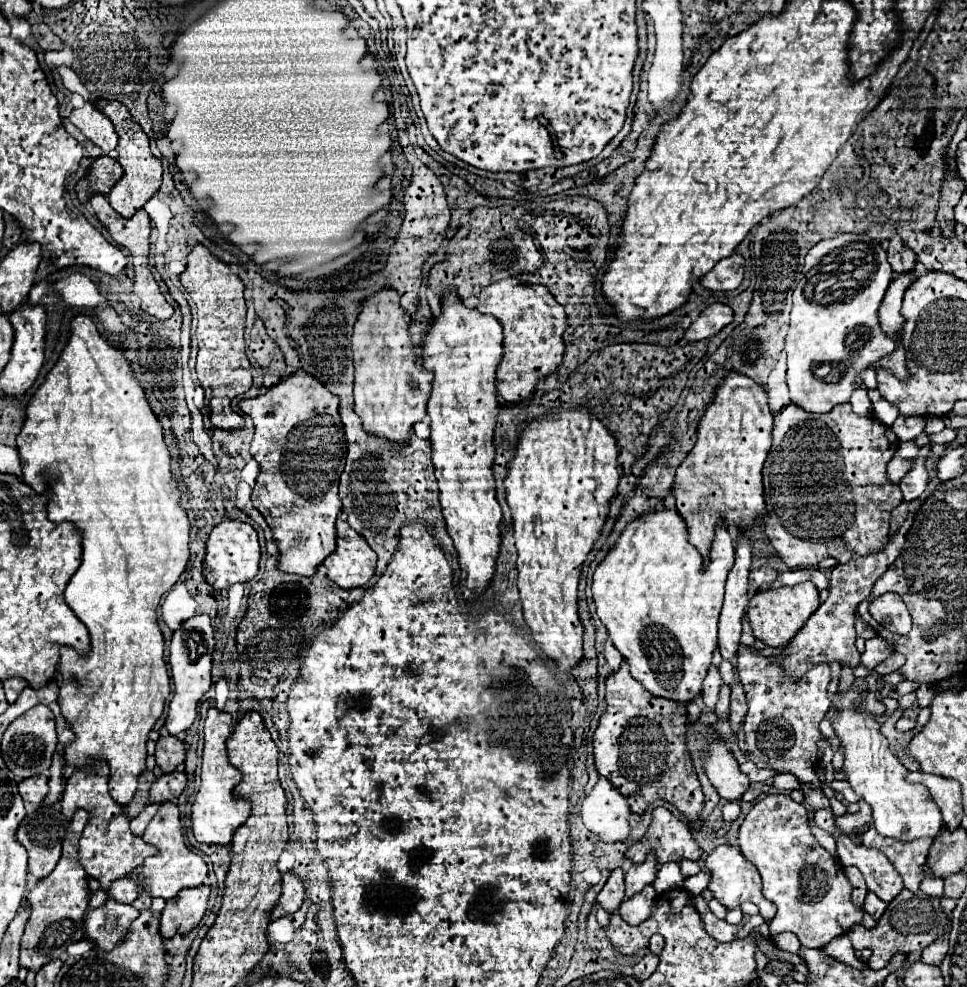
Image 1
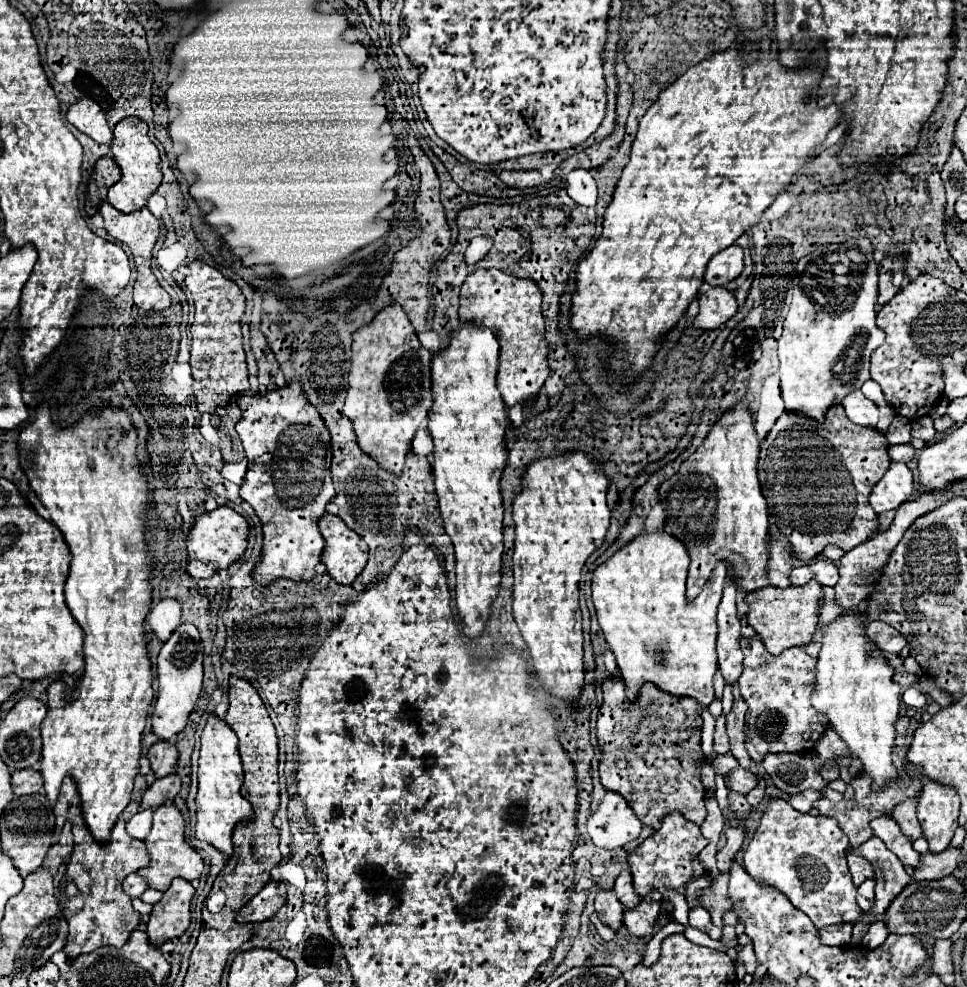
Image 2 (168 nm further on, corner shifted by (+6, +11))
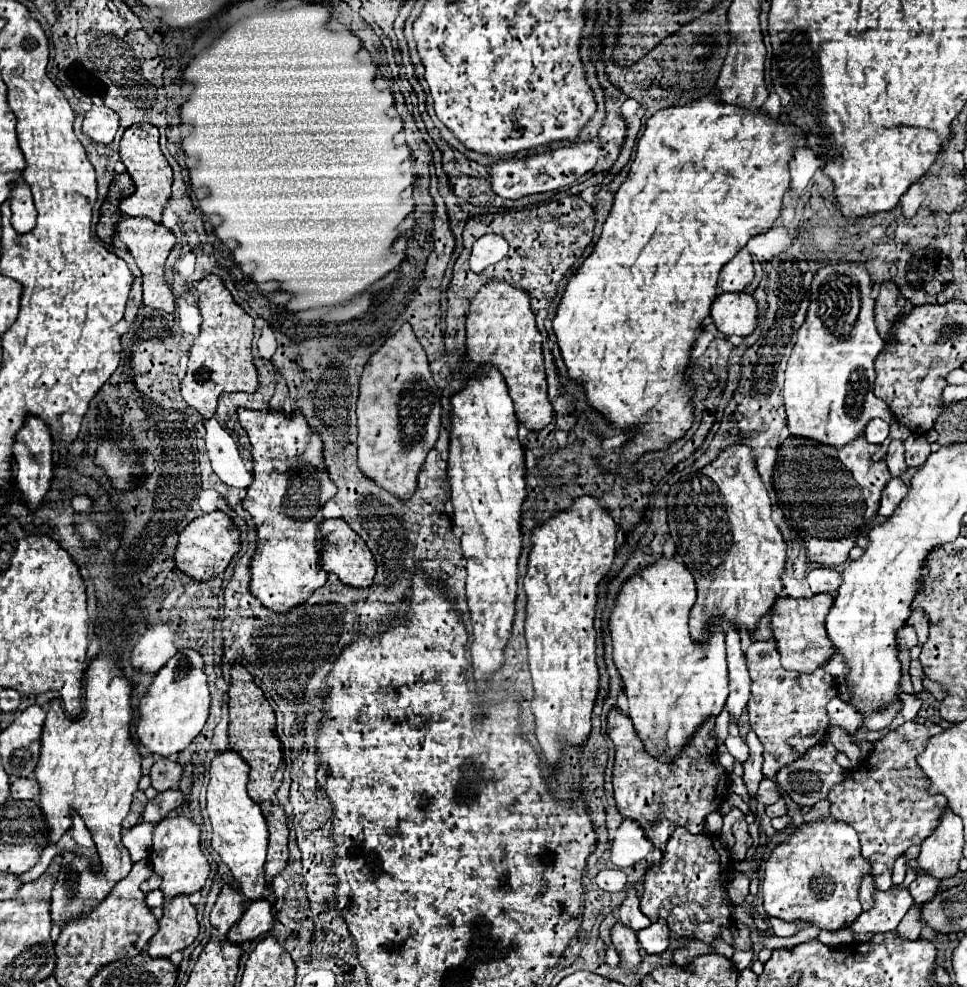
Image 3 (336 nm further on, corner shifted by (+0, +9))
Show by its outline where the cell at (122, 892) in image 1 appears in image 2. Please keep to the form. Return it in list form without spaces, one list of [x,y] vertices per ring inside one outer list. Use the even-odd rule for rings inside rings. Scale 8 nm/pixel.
[[[130,873],[130,875],[122,881],[122,889],[124,889],[124,893],[130,895],[130,897],[140,897],[140,895],[148,889],[148,885],[144,883],[144,879],[142,879],[140,875]]]

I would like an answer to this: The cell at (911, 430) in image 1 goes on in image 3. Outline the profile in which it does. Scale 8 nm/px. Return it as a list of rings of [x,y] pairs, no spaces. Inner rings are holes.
[[[902,441],[890,443],[886,465],[888,465],[888,471],[890,471],[892,477],[900,477],[908,469],[908,465],[904,463],[904,443]]]

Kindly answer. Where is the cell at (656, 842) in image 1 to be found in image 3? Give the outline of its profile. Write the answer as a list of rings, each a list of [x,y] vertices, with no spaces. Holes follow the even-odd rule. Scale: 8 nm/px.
[[[678,827],[666,845],[662,863],[650,867],[646,873],[640,909],[650,921],[666,919],[668,927],[678,937],[712,943],[720,937],[722,927],[732,927],[732,911],[726,893],[728,871],[730,855],[718,837],[704,833],[692,835],[690,831]]]

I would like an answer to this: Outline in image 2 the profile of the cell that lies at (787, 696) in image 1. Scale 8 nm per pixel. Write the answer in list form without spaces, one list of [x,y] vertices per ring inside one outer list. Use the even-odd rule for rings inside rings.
[[[740,639],[742,653],[744,653],[744,671],[738,679],[740,693],[744,701],[748,703],[748,713],[746,713],[746,751],[754,761],[762,761],[766,753],[806,753],[812,751],[818,737],[828,729],[828,719],[820,715],[808,695],[812,691],[814,675],[816,675],[816,659],[806,655],[802,647],[790,647],[782,655],[772,655],[766,651],[764,643],[760,639]]]

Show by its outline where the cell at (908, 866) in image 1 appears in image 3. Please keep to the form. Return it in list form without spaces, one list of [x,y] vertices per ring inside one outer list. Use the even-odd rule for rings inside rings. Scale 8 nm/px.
[[[904,855],[896,859],[896,863],[894,863],[894,875],[892,875],[894,885],[900,885],[904,881],[904,877],[906,877],[906,865],[908,865],[908,861],[906,861]]]

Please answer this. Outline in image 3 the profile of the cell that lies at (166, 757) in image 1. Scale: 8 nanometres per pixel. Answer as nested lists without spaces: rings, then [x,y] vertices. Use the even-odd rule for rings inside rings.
[[[160,757],[160,759],[156,759],[156,763],[154,763],[152,769],[150,769],[152,787],[154,787],[158,793],[178,787],[180,777],[182,777],[182,767],[180,767],[180,763],[176,763],[176,761],[172,761],[172,759]]]

